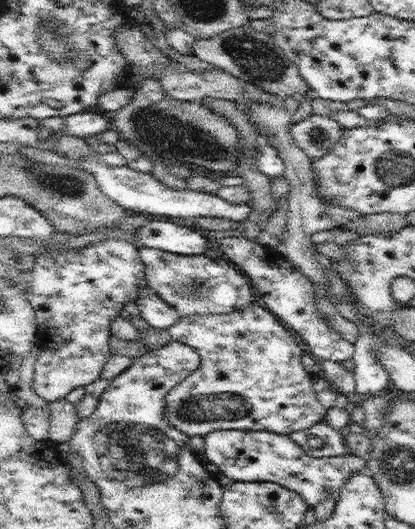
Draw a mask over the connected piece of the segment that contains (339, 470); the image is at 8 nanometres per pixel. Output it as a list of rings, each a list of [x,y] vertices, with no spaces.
[[[215,430],[205,437],[207,447],[203,457],[221,468],[219,474],[238,482],[277,482],[303,494],[315,507],[329,494],[341,494],[355,474],[366,471],[366,458],[353,453],[340,457],[310,456],[291,435],[270,430]]]

